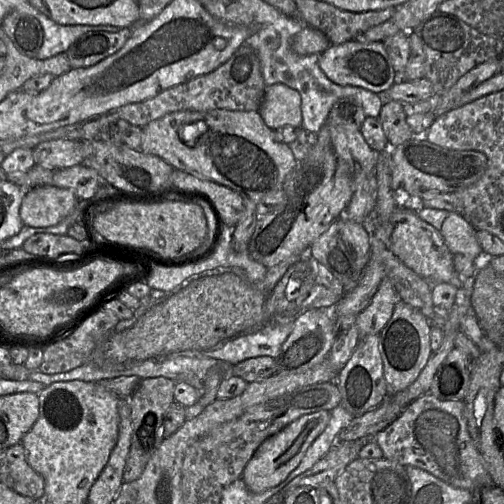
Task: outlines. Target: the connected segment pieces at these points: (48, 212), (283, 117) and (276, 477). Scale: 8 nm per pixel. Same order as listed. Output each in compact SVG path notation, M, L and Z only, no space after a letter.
M53 185L24 190L19 213L23 225L30 227L48 227L60 223L73 211L79 200L72 190Z
M282 83L270 85L266 87L258 112L272 130L283 126L301 127L300 94Z
M326 410L303 415L267 438L258 447L243 471L242 479L248 489L254 493L262 493L283 482L290 472L298 466L307 449L325 430L329 421L330 411Z

